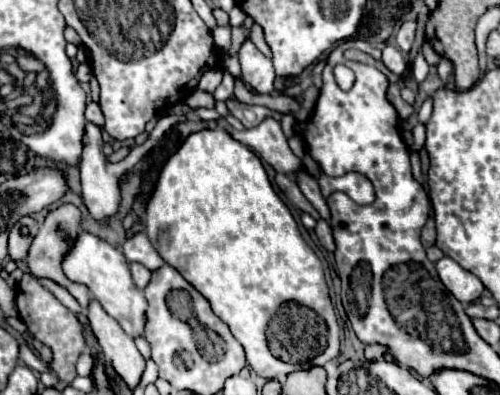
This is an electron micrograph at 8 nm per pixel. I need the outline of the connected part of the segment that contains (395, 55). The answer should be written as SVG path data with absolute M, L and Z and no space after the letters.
M386 45L382 49L382 63L396 75L402 75L402 71L406 69L406 61L404 61L402 53L392 45Z

